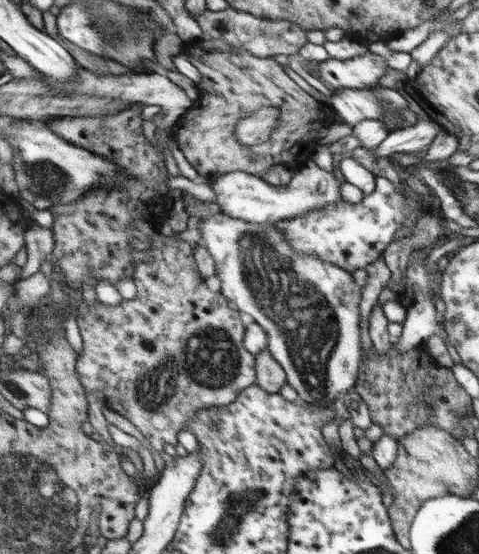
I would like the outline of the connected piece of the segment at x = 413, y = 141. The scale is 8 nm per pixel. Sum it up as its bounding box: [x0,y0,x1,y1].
[371,119,442,159]

